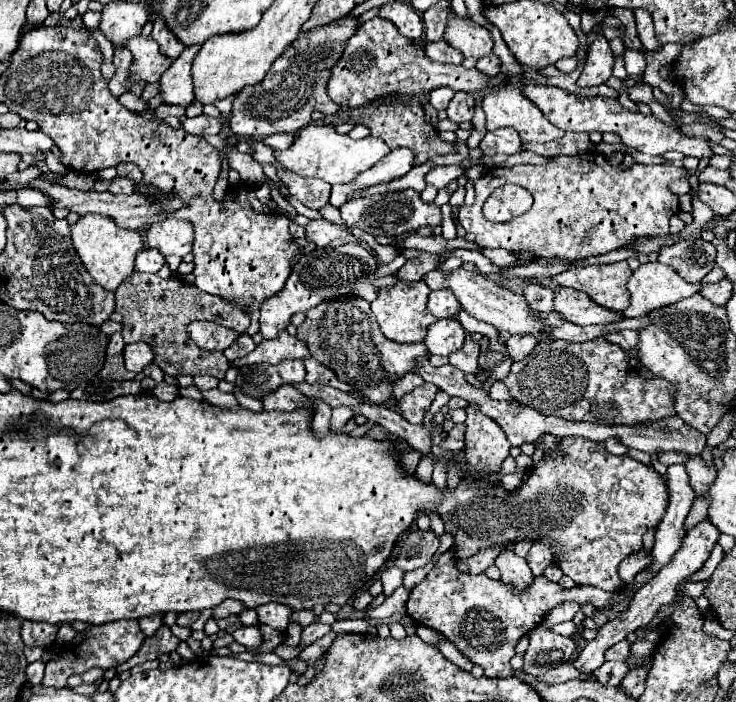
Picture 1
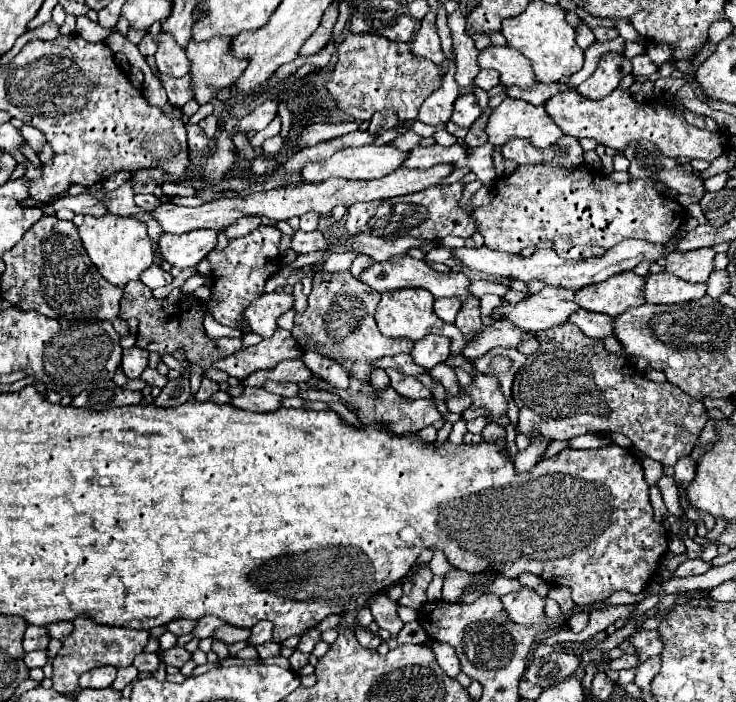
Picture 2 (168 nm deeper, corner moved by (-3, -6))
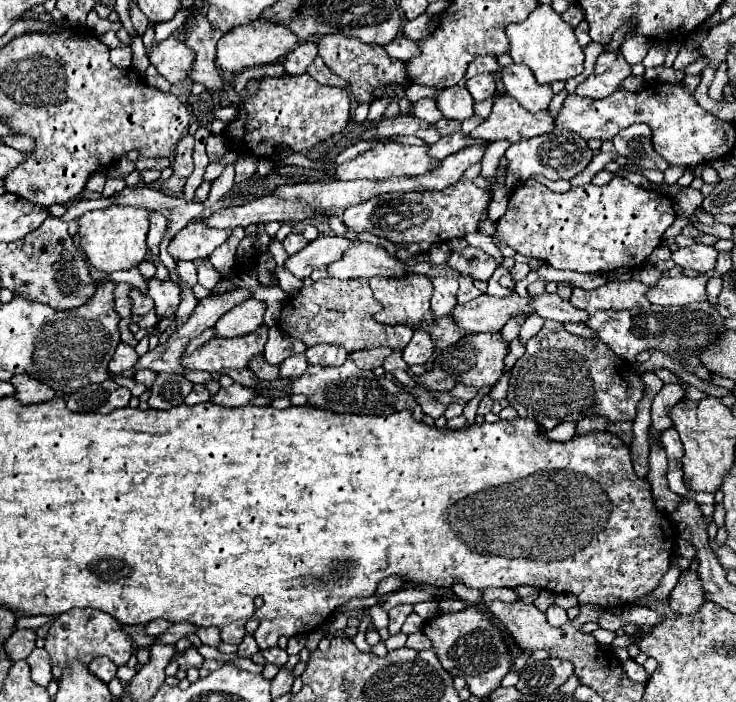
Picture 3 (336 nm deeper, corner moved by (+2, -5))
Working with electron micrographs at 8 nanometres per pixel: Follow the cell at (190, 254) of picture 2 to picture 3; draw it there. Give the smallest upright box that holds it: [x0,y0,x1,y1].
[168,221,232,261]

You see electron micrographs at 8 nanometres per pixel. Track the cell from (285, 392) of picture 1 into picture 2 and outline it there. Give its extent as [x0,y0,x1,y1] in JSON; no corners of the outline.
[231,388,281,412]

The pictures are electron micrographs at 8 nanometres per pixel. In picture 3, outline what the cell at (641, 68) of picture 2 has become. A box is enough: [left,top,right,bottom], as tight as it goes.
[620,33,650,65]

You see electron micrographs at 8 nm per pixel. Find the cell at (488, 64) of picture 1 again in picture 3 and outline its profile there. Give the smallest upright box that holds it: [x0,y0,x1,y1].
[466,73,496,101]

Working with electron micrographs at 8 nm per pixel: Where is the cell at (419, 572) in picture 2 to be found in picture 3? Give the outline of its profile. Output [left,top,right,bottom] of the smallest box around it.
[388,605,412,635]

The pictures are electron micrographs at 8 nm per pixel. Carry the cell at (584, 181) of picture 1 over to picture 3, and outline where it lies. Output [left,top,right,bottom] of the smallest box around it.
[496,177,676,273]

